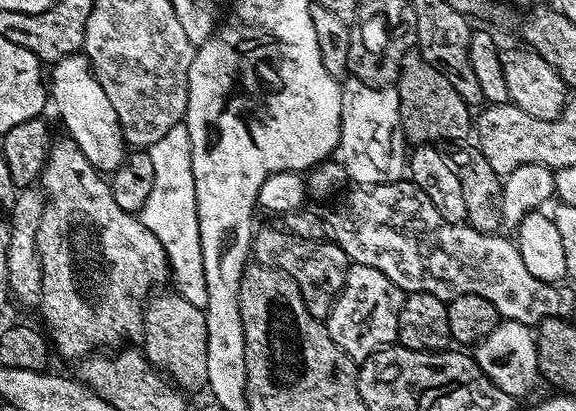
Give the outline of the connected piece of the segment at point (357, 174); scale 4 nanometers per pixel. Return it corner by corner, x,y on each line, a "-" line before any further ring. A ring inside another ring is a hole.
347,78
341,84
341,126
339,127
339,146
337,160
347,172
347,180
355,186
388,184
404,179
409,168
409,144
401,126
401,98
395,86
362,84
360,80

